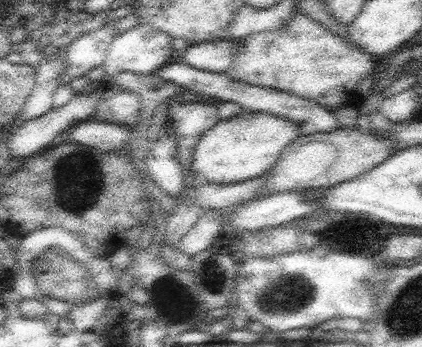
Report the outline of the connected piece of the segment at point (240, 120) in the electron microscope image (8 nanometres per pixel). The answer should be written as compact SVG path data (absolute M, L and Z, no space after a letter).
M243 113L235 115L227 121L219 121L211 127L195 145L191 155L191 173L201 183L217 183L217 185L231 185L231 183L245 183L249 179L265 175L283 149L299 137L299 127L283 117L271 113Z

